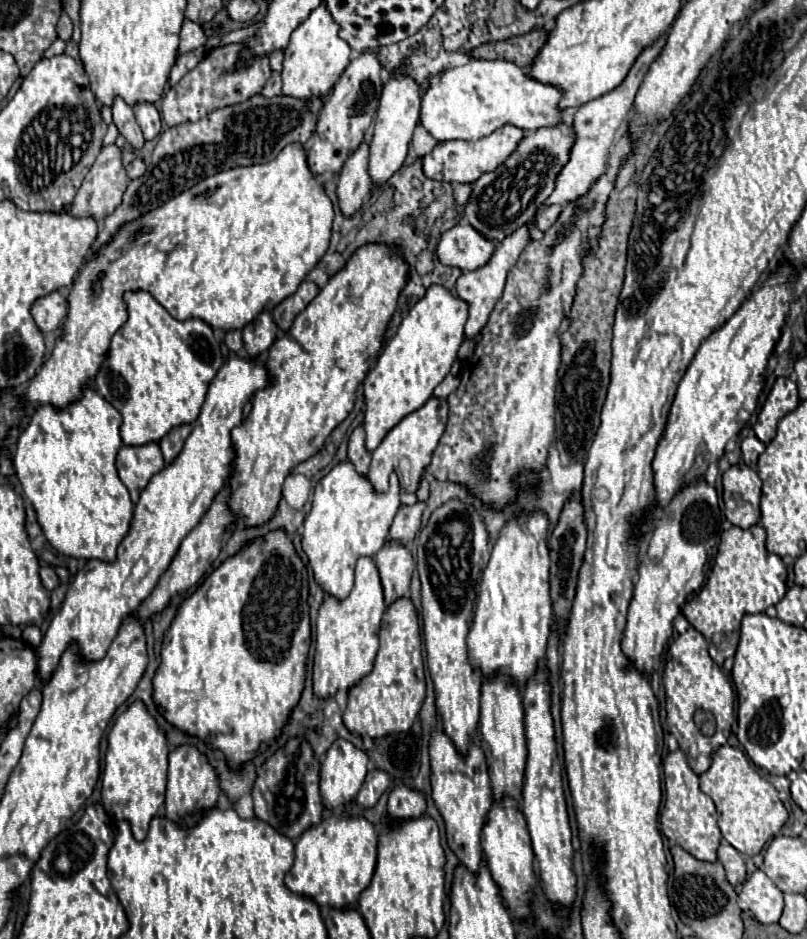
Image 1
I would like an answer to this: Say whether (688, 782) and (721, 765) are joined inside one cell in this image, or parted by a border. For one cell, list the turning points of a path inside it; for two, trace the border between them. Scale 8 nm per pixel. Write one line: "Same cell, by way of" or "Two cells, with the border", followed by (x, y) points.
Two cells, with the border (699, 775), (700, 790), (712, 798), (718, 811), (718, 826), (720, 827), (723, 839)

